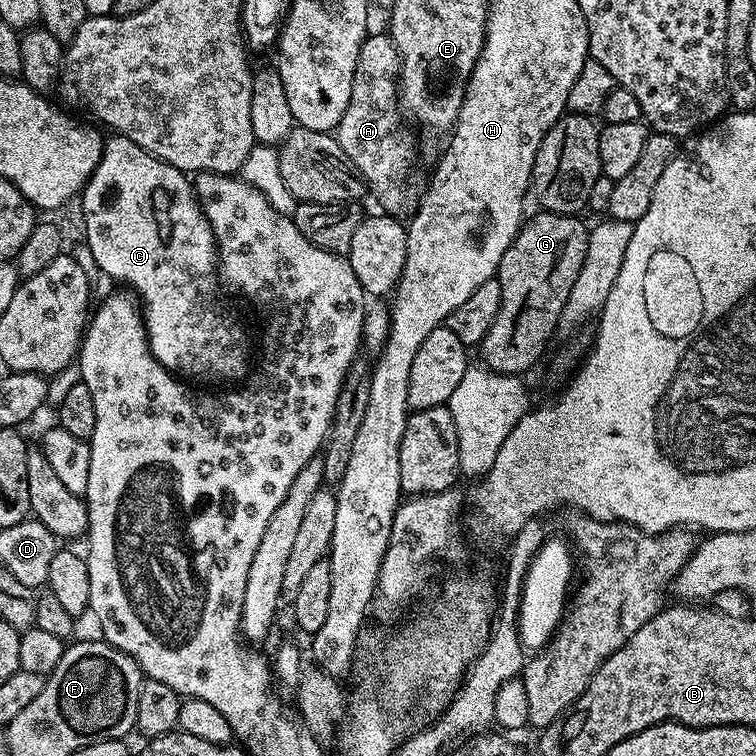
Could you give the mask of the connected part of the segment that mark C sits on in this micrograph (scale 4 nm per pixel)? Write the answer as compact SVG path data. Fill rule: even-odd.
M112 134L105 139L100 161L84 185L79 204L84 211L83 239L90 254L94 254L96 267L134 293L142 309L144 329L148 331L148 345L157 362L173 376L188 382L209 380L212 386L232 386L243 381L250 372L250 364L248 368L244 361L244 336L220 301L222 281L218 275L216 239L200 209L193 181L142 150L130 138Z

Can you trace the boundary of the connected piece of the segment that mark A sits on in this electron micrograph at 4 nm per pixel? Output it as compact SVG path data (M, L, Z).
M369 34L362 42L362 50L358 54L358 66L354 70L354 86L350 90L350 106L346 106L346 114L342 114L342 122L334 130L336 141L342 146L346 158L354 162L360 171L367 191L376 195L383 211L397 218L411 217L420 205L421 185L416 185L412 177L412 167L416 164L416 140L408 128L400 125L402 112L398 107L398 81L400 78L400 55L394 46L391 36L387 34Z

